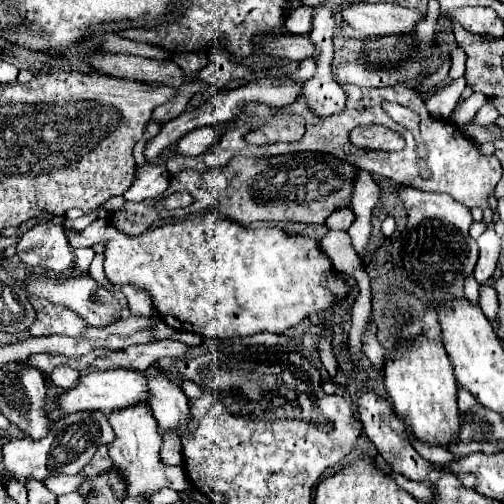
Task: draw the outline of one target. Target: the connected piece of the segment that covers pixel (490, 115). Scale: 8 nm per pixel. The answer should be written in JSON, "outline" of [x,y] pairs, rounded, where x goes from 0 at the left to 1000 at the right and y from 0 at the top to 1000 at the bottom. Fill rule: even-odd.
{"outline":[[[964,202],[964,206],[948,218],[948,226],[940,230],[940,242],[944,242],[948,250],[964,250],[964,246],[976,246],[984,234],[988,234],[988,218],[980,214],[976,202]]]}

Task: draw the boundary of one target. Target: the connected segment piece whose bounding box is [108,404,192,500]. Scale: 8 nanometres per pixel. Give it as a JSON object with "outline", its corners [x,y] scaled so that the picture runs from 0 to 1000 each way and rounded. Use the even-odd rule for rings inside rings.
{"outline":[[[266,802],[258,810],[238,810],[214,821],[214,837],[230,861],[226,877],[214,881],[214,901],[226,917],[226,925],[242,937],[250,960],[254,960],[254,984],[290,984],[290,992],[317,968],[341,968],[341,972],[377,972],[381,960],[369,944],[369,933],[361,925],[329,925],[317,917],[317,853],[313,837],[306,833],[306,821],[298,817],[294,802]]]}

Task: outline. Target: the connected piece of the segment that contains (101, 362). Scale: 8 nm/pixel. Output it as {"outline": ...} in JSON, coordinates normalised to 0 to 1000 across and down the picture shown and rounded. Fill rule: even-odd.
{"outline":[[[313,675],[313,679],[294,679],[294,683],[274,683],[274,687],[258,687],[250,694],[238,698],[222,698],[210,706],[198,706],[187,714],[187,722],[179,730],[190,734],[218,734],[218,730],[254,730],[254,734],[270,734],[278,742],[290,738],[290,730],[325,710],[349,710],[369,702],[377,690],[365,687],[361,679],[349,675]]]}

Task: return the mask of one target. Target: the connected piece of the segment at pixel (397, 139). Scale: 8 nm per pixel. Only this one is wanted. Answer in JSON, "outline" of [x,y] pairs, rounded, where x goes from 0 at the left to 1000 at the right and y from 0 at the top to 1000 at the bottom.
{"outline":[[[750,246],[700,256],[694,278],[702,290],[734,290],[762,302],[784,302],[804,290],[802,276],[790,264]]]}

